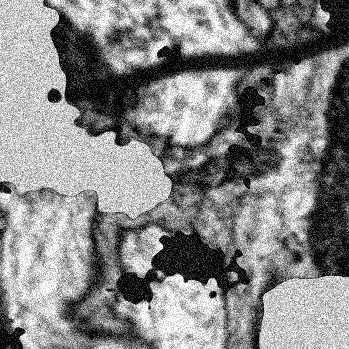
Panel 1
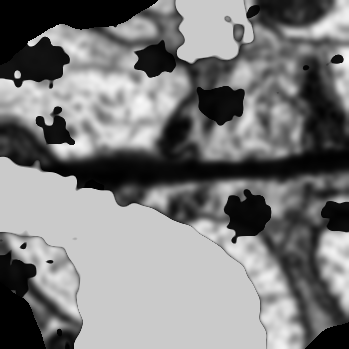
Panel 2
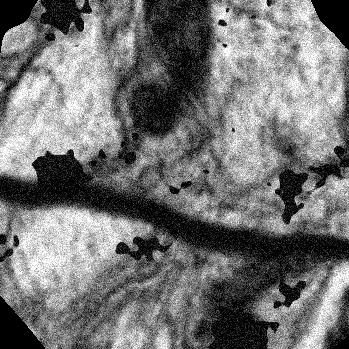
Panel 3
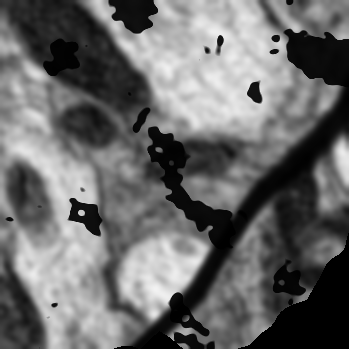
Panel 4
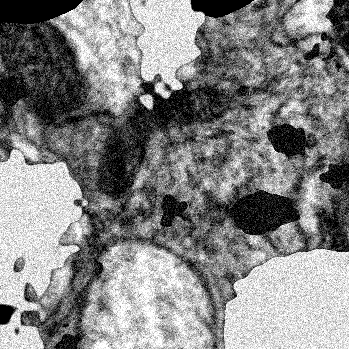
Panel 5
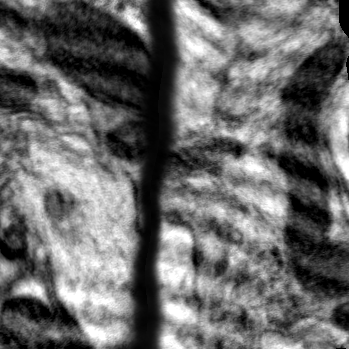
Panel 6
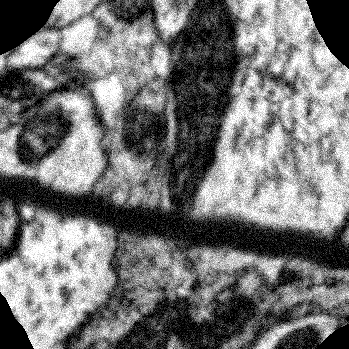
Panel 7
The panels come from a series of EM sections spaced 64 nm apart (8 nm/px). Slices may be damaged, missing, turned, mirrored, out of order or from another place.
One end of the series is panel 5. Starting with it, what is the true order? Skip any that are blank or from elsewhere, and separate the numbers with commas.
5, 2, 3, 1, 6, 4, 7

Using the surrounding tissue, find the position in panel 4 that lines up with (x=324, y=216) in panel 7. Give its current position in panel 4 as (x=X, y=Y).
(x=251, y=25)

